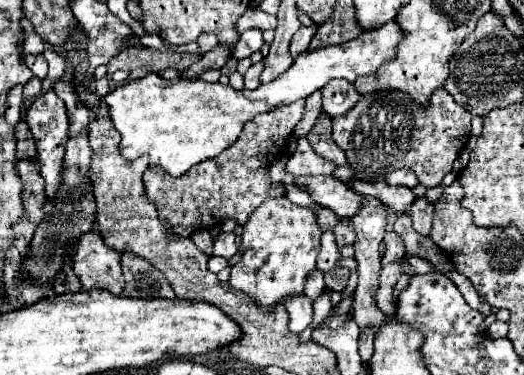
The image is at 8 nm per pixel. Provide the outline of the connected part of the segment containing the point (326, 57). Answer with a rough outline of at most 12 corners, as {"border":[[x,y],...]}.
{"border":[[393,21],[255,91],[147,73],[103,101],[119,153],[179,177],[255,115],[397,55]]}

